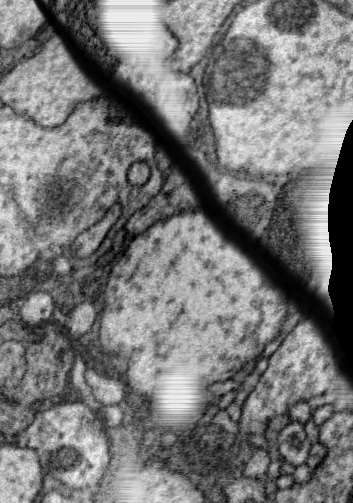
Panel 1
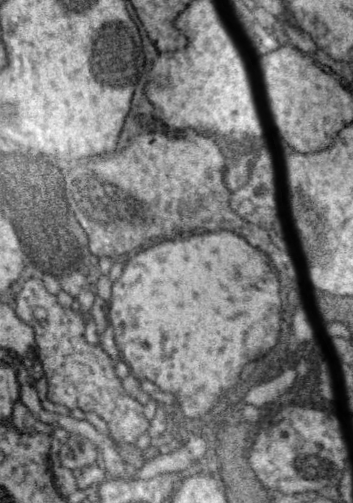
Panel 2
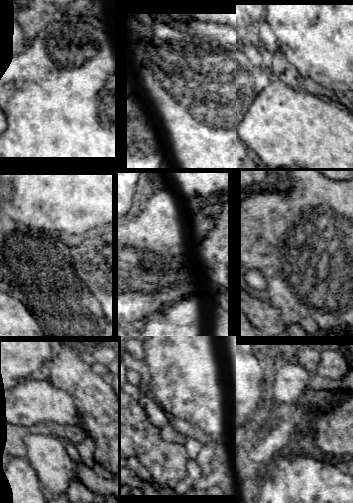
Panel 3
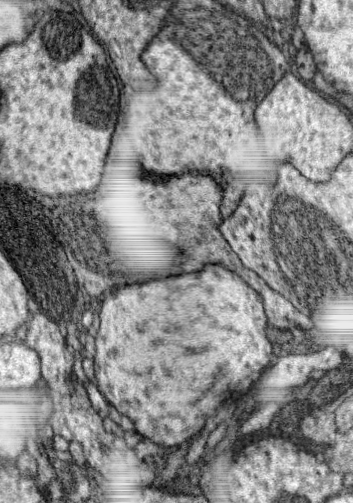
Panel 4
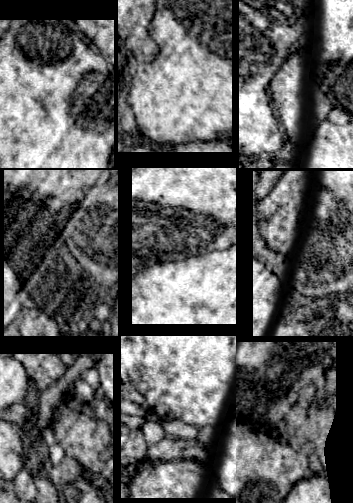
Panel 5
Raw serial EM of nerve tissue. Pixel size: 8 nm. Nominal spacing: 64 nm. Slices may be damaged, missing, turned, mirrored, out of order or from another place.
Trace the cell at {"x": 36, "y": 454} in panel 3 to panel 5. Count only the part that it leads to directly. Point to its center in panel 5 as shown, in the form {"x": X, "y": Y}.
{"x": 0, "y": 440}

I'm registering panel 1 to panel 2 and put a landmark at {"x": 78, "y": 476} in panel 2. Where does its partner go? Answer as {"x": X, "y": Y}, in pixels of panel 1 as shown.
{"x": 292, "y": 469}

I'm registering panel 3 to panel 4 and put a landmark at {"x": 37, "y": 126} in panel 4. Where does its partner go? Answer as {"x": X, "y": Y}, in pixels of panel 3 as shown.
{"x": 56, "y": 143}

